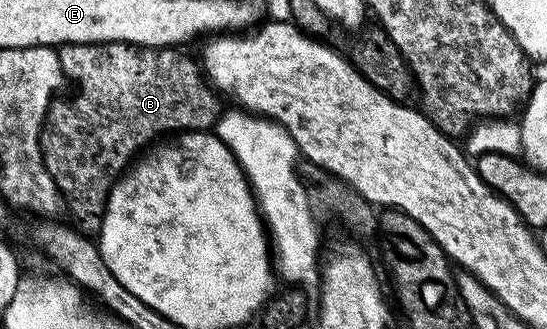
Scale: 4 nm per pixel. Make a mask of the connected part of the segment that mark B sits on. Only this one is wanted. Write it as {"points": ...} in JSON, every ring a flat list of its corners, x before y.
{"points":[[66,43,64,47,60,48,61,71,70,84,74,83,77,86,77,92,74,93,73,99,65,99,62,103,57,101,50,106,49,113,45,116,44,128,41,132,41,156,45,158,45,168,49,170,51,177,57,183,57,188,61,191,64,206,67,208,67,211,70,211,77,218,78,224,76,223,76,226,82,232,88,233,87,231,91,230,92,227,93,230,100,228,101,216,105,213,105,201,109,197,109,190,121,178,126,168,134,162,138,152,148,148,154,141,165,137,160,137,160,135,165,135,168,131,173,131,172,133,188,133,191,131,209,131,216,128,218,118,223,111,223,106,221,107,220,103,222,100,219,98,218,92,207,82,202,68,194,60,193,64,187,56,180,55,179,52,180,50,173,49,168,54,158,54,156,50,146,49,128,43]]}

